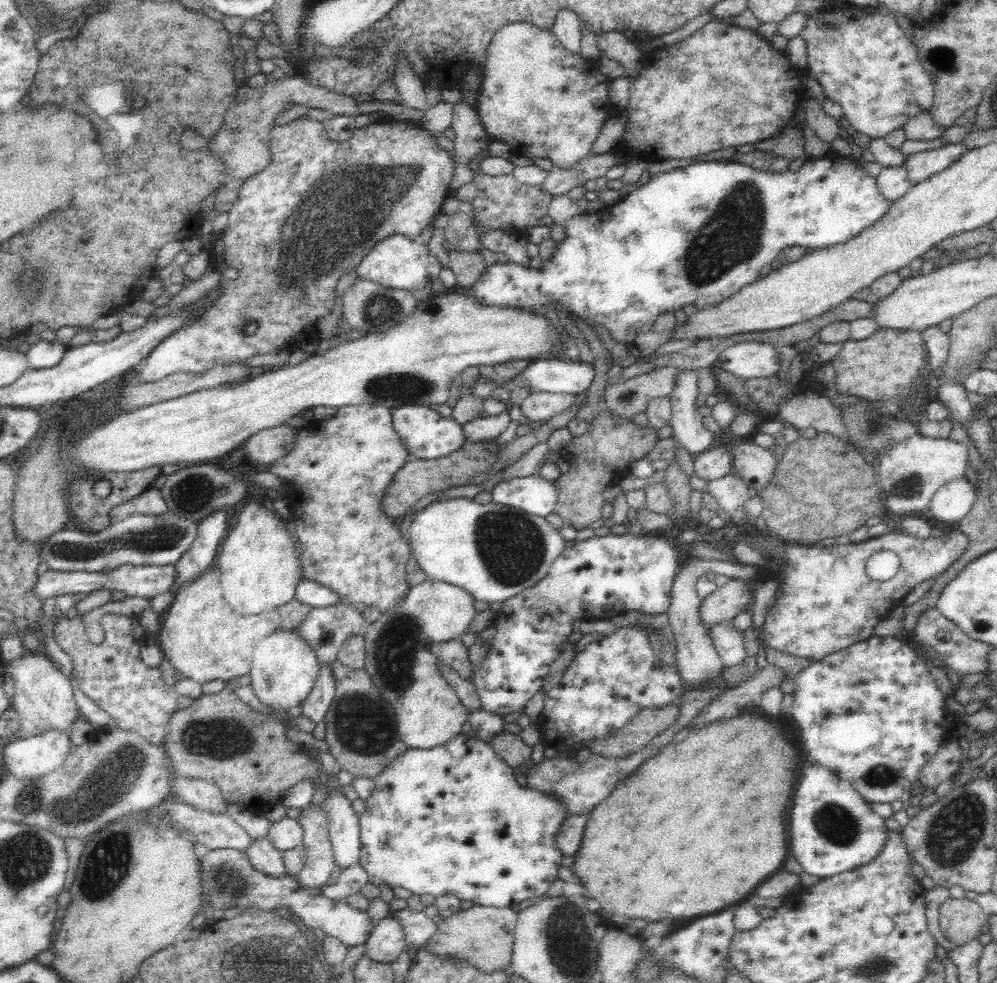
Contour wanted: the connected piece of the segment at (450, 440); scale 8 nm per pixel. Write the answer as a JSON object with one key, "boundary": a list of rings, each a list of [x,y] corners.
{"boundary":[[[404,404],[398,408],[391,408],[392,425],[396,434],[402,439],[411,459],[439,459],[460,448],[463,435],[463,426],[457,424],[451,417],[442,418],[430,406]]]}

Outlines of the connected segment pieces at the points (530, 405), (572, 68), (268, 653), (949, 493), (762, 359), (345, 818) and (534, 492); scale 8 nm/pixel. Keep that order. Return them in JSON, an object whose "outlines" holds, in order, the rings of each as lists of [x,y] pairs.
{"outlines":[[[[531,392],[519,404],[522,413],[533,425],[552,420],[577,403],[577,394]]],[[[528,22],[504,24],[496,30],[486,52],[481,84],[474,106],[488,136],[506,142],[511,151],[528,158],[549,158],[554,167],[571,169],[583,159],[594,144],[602,124],[618,108],[608,97],[608,87],[601,84],[598,59],[588,59],[566,48],[553,31]]],[[[296,629],[276,631],[263,638],[255,646],[253,660],[249,672],[250,687],[256,698],[264,705],[270,706],[275,713],[288,712],[290,708],[299,706],[315,687],[320,665],[316,653],[304,643]]],[[[954,479],[934,493],[926,517],[947,530],[970,512],[975,496],[968,479]]],[[[740,342],[722,350],[714,366],[743,379],[772,376],[780,370],[775,347],[760,342]]],[[[342,792],[330,794],[324,800],[324,809],[328,816],[328,831],[333,844],[335,865],[340,870],[350,868],[359,862],[359,816],[352,811],[350,800],[347,800]]],[[[538,474],[500,481],[493,486],[491,496],[495,503],[543,517],[554,513],[558,502],[554,481],[546,480]]]]}

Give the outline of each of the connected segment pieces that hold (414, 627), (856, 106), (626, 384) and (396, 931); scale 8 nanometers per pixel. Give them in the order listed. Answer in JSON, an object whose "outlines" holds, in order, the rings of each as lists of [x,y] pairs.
{"outlines":[[[[428,577],[424,582],[411,586],[399,605],[380,615],[376,622],[366,625],[362,633],[366,649],[364,667],[380,689],[383,699],[394,708],[399,739],[408,749],[439,747],[460,735],[468,710],[460,702],[454,689],[448,687],[444,677],[440,677],[439,660],[428,651],[428,646],[461,638],[461,634],[476,614],[474,600],[468,591]]],[[[832,3],[822,6],[814,10],[814,12],[804,12],[806,15],[806,20],[804,20],[804,28],[800,30],[796,36],[800,36],[801,39],[805,41],[805,54],[807,57],[807,68],[803,74],[809,76],[813,80],[816,80],[821,89],[824,89],[824,94],[834,102],[838,102],[841,106],[843,120],[850,129],[856,129],[859,133],[866,134],[870,138],[880,138],[886,136],[889,132],[895,131],[900,128],[903,124],[906,124],[912,116],[918,114],[919,112],[924,112],[924,110],[929,110],[934,98],[934,86],[931,82],[931,76],[924,71],[922,63],[920,62],[918,51],[912,42],[906,37],[906,34],[902,31],[902,28],[898,26],[896,21],[890,16],[886,16],[878,12],[868,12],[863,7],[856,8],[855,5],[850,4],[849,7],[846,3],[834,4]]],[[[662,367],[608,385],[603,392],[603,409],[613,414],[617,426],[632,424],[637,415],[646,414],[648,403],[652,399],[669,396],[676,374],[677,368]]],[[[390,913],[373,926],[365,942],[365,954],[382,964],[392,963],[406,945],[404,927]]]]}

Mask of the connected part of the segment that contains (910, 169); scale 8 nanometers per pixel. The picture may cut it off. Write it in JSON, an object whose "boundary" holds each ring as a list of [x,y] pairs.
{"boundary":[[[948,143],[934,150],[907,155],[905,167],[910,184],[918,184],[945,171],[959,156],[965,155],[970,149],[972,148],[968,148],[964,143]]]}

